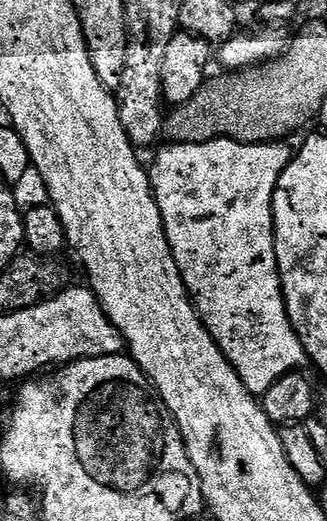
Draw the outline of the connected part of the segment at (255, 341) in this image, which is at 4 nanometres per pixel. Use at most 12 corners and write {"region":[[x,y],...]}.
{"region":[[288,144],[156,154],[191,287],[249,390],[301,369],[276,255]]}

